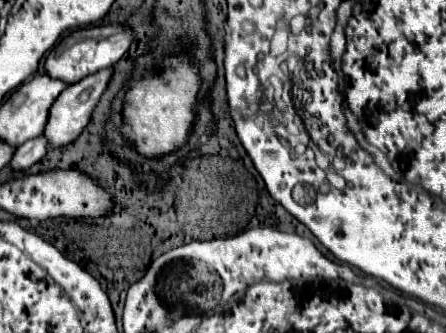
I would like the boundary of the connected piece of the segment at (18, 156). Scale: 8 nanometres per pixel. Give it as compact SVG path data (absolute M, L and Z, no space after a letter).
M38 136L38 138L32 138L24 144L20 144L16 148L16 154L12 158L12 166L14 168L30 168L34 162L38 162L40 158L44 158L44 154L50 150L52 146L48 144L48 140L44 136Z

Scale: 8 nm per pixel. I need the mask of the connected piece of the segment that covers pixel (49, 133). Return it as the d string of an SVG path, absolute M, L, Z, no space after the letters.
M104 68L100 72L94 72L92 76L86 76L84 80L80 80L76 84L70 84L70 88L66 88L60 94L60 98L56 98L56 102L50 108L50 118L48 118L48 124L46 124L46 130L44 130L44 136L50 140L50 144L54 148L66 146L82 134L82 130L88 126L88 122L92 118L92 112L98 106L112 74L114 74L114 68Z

